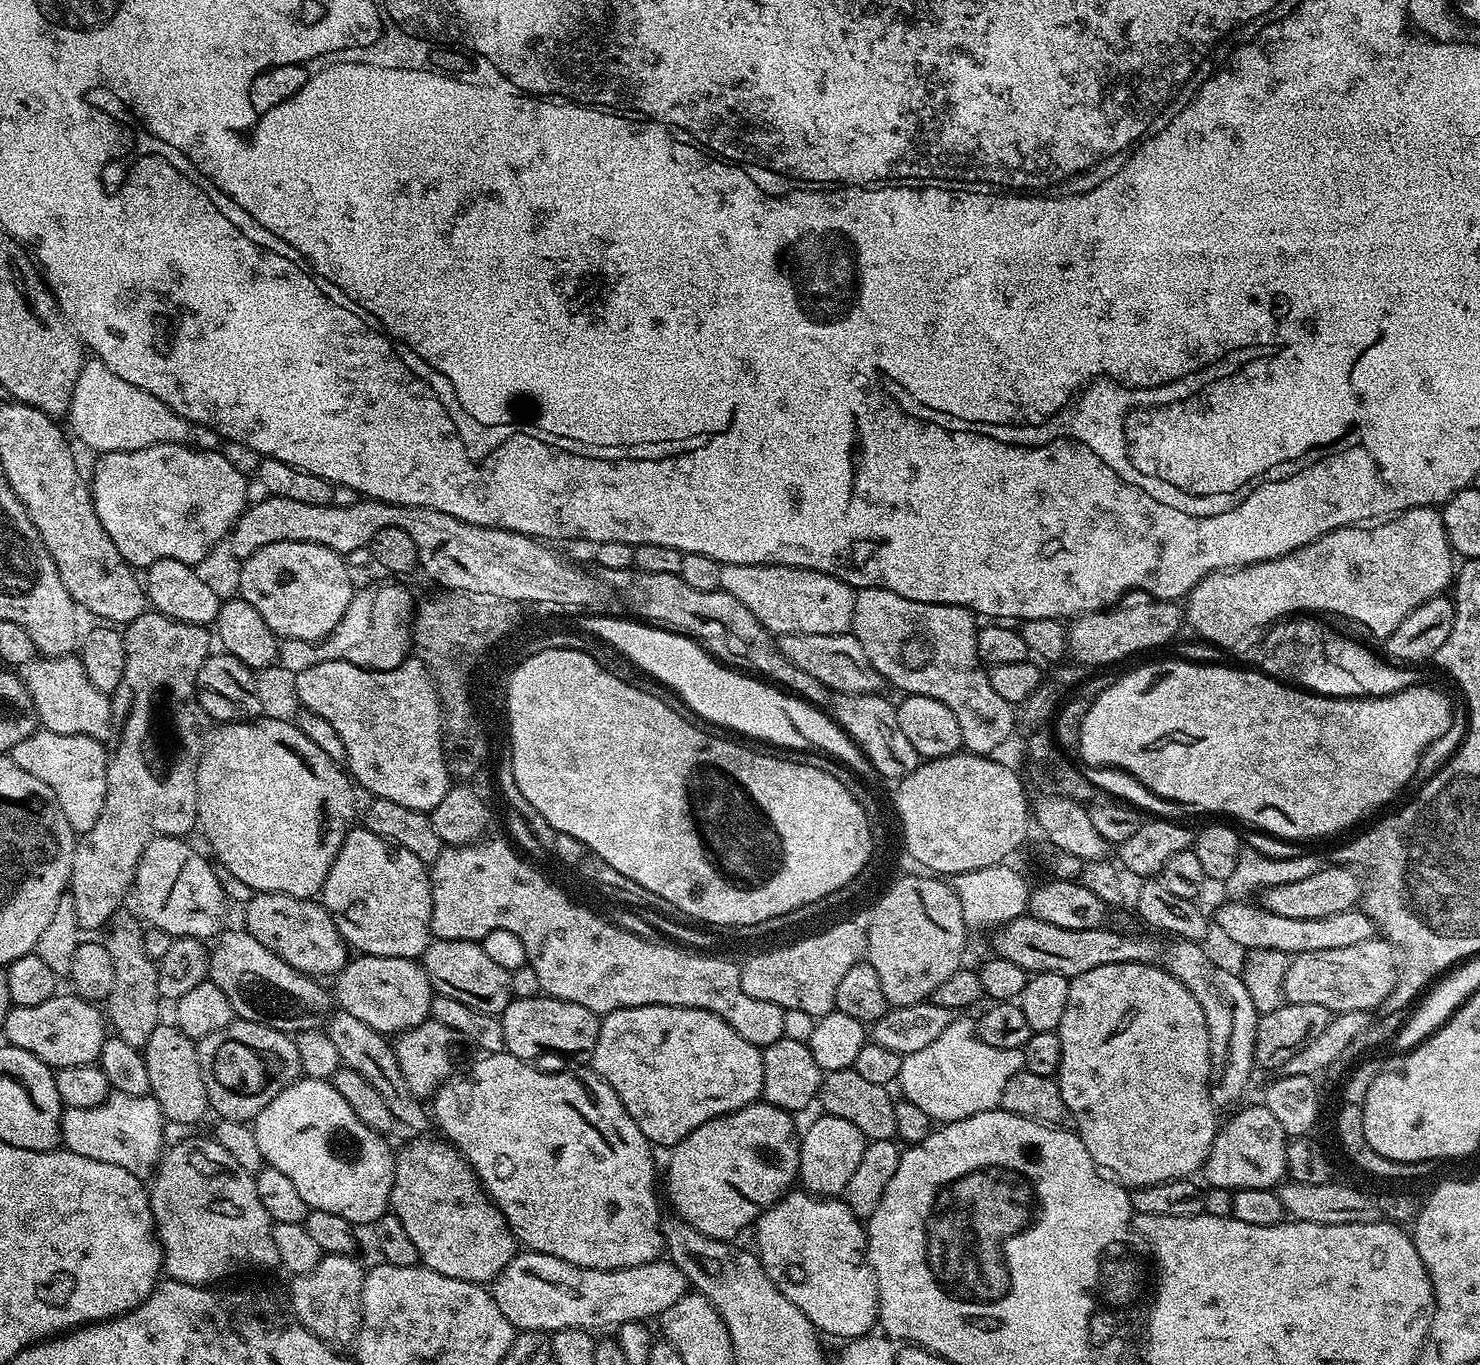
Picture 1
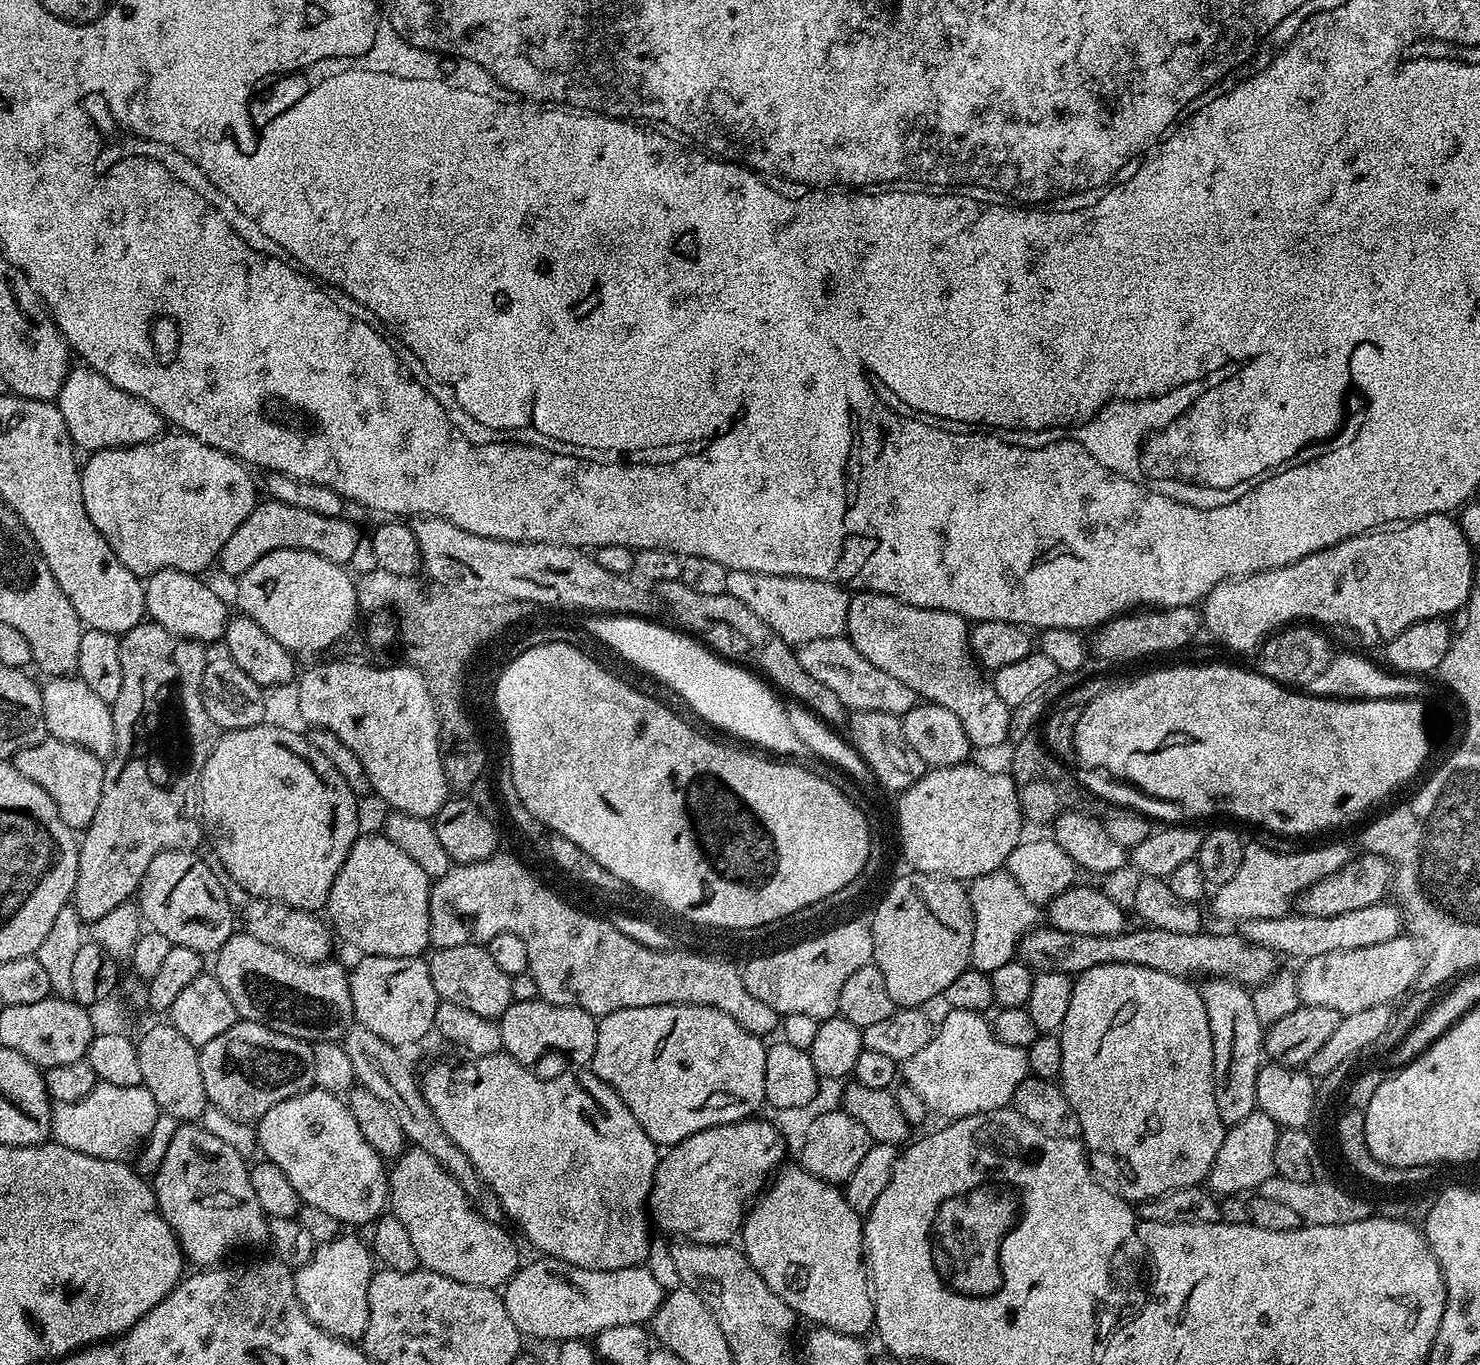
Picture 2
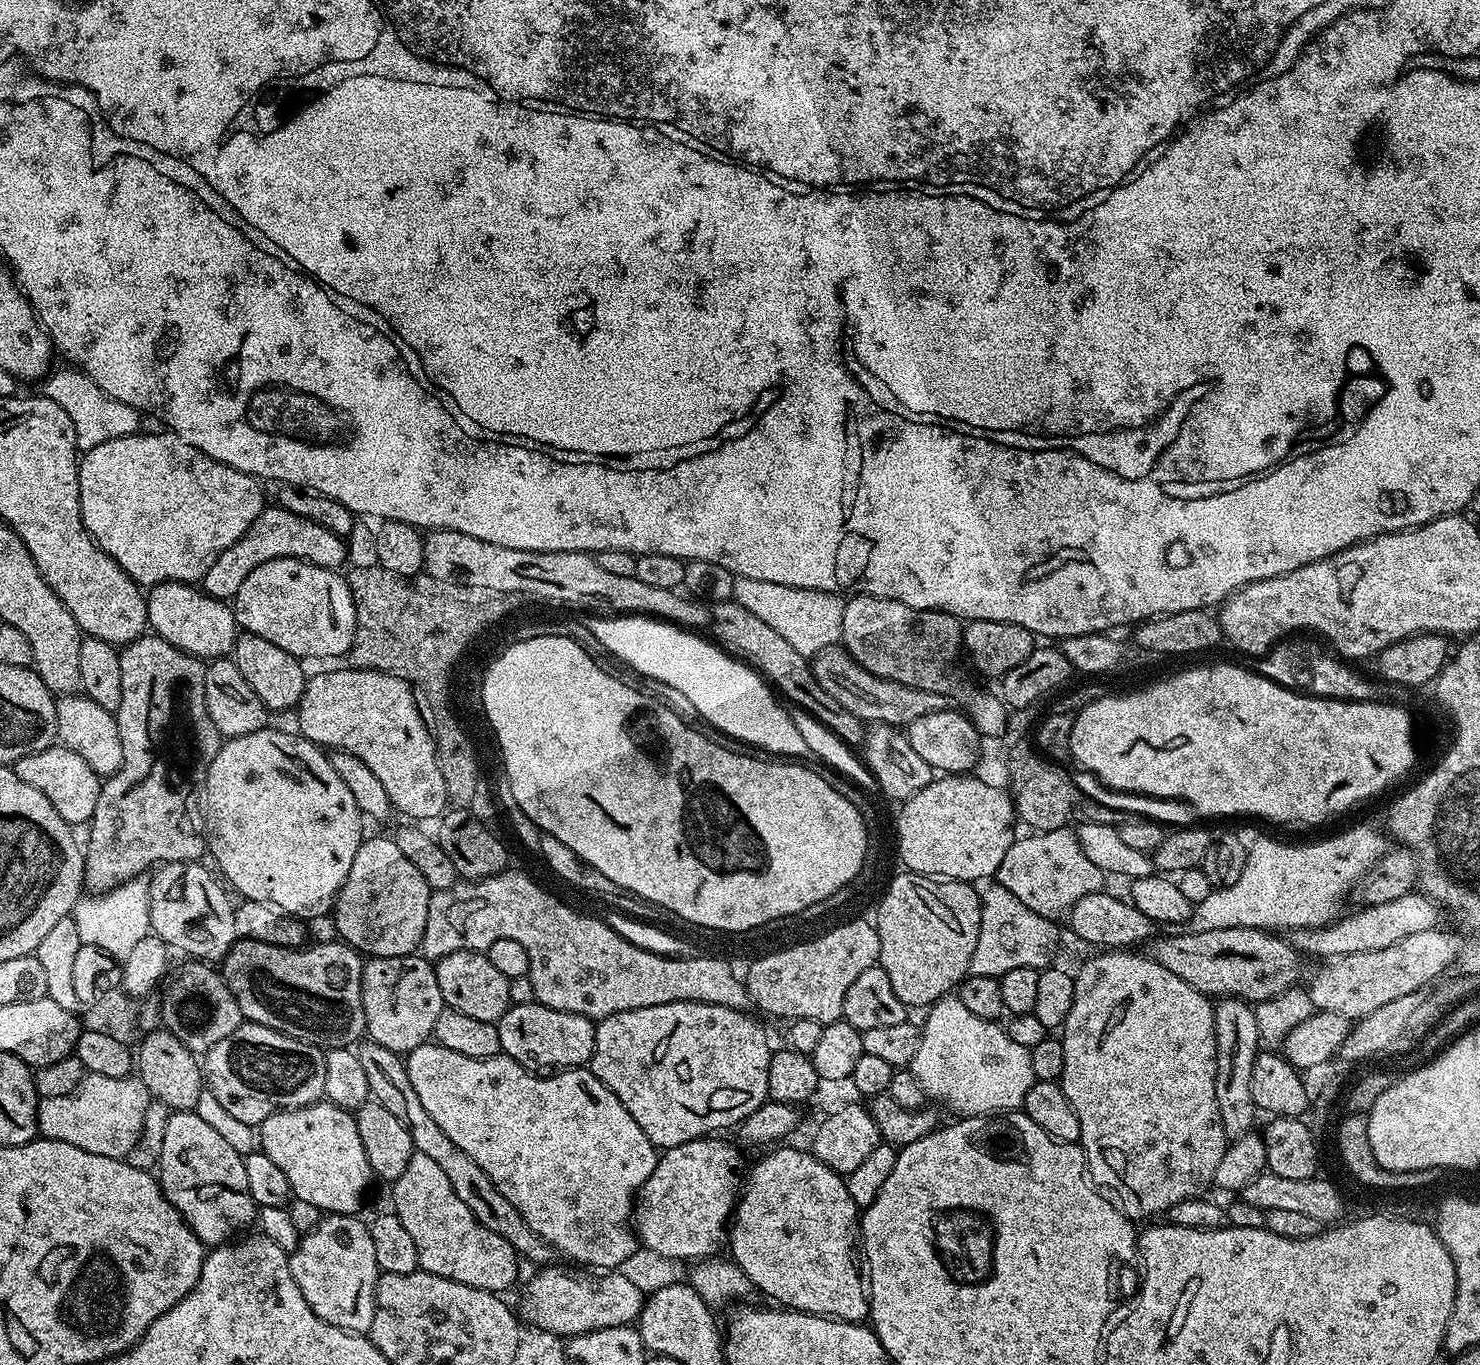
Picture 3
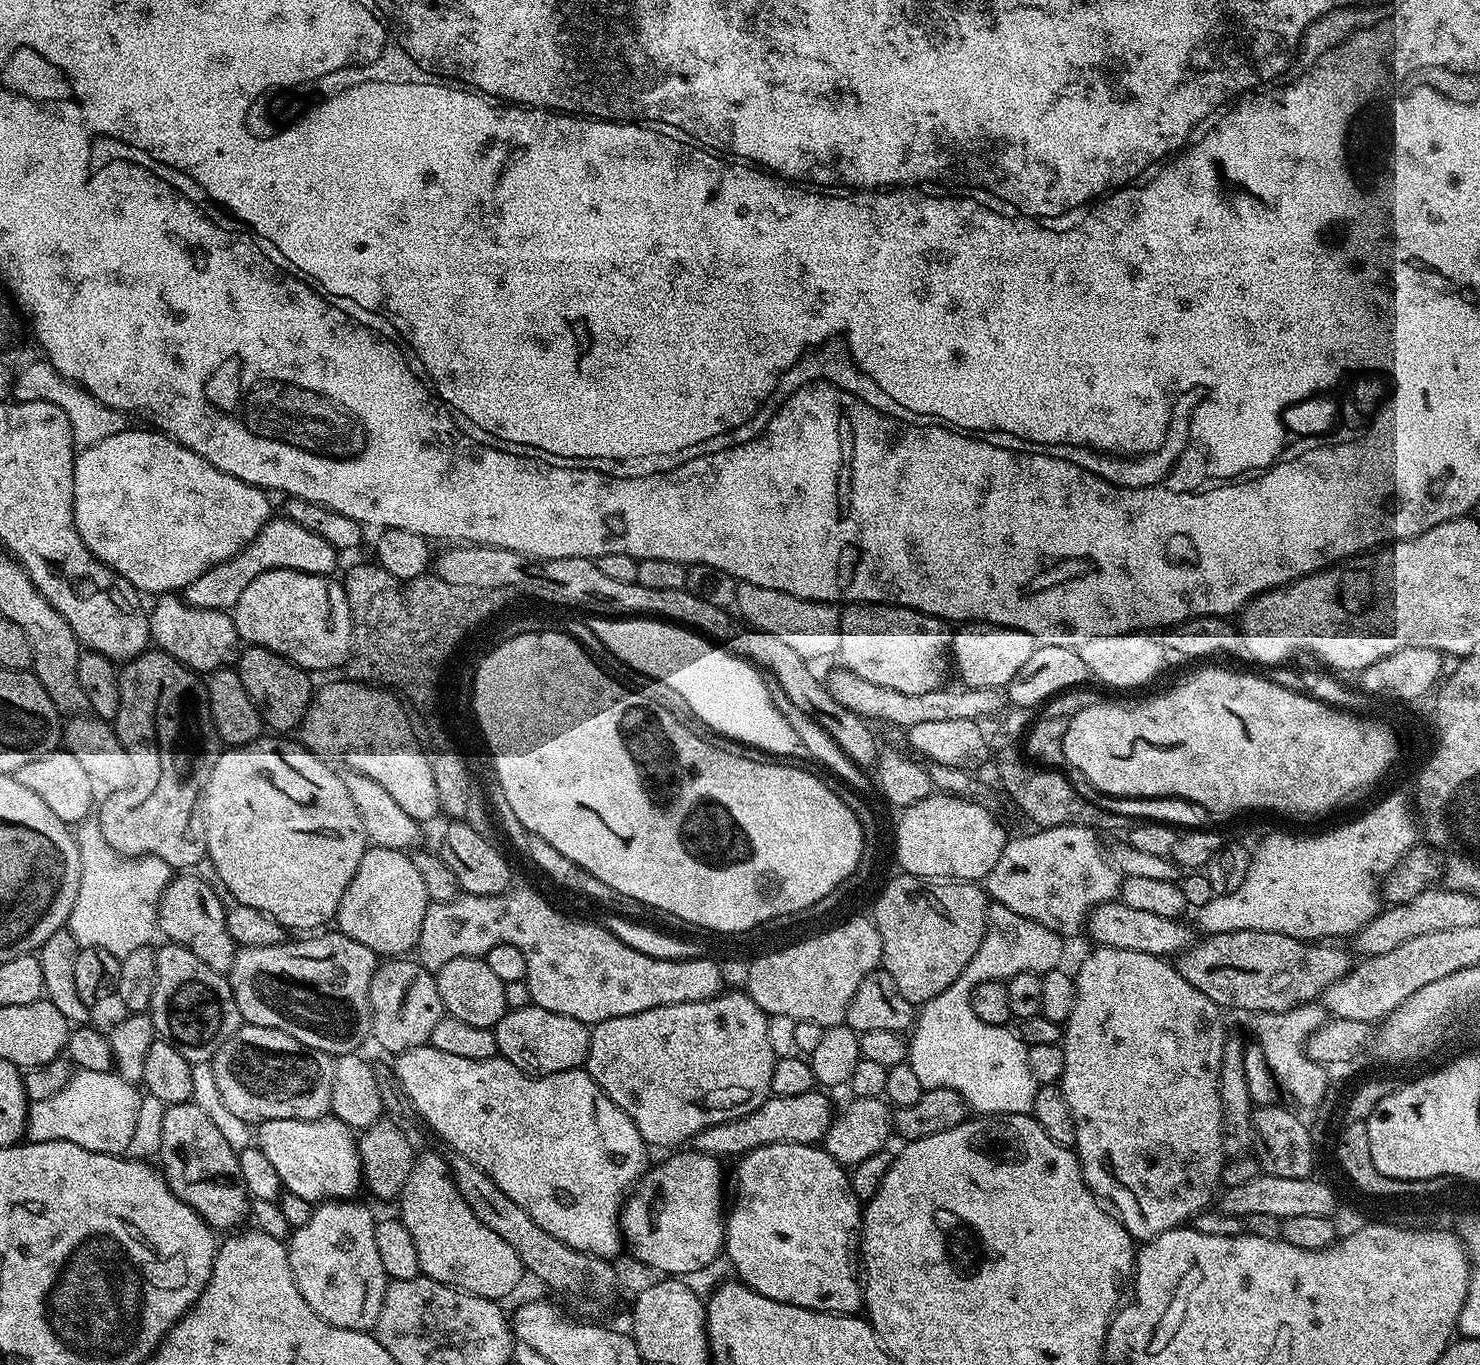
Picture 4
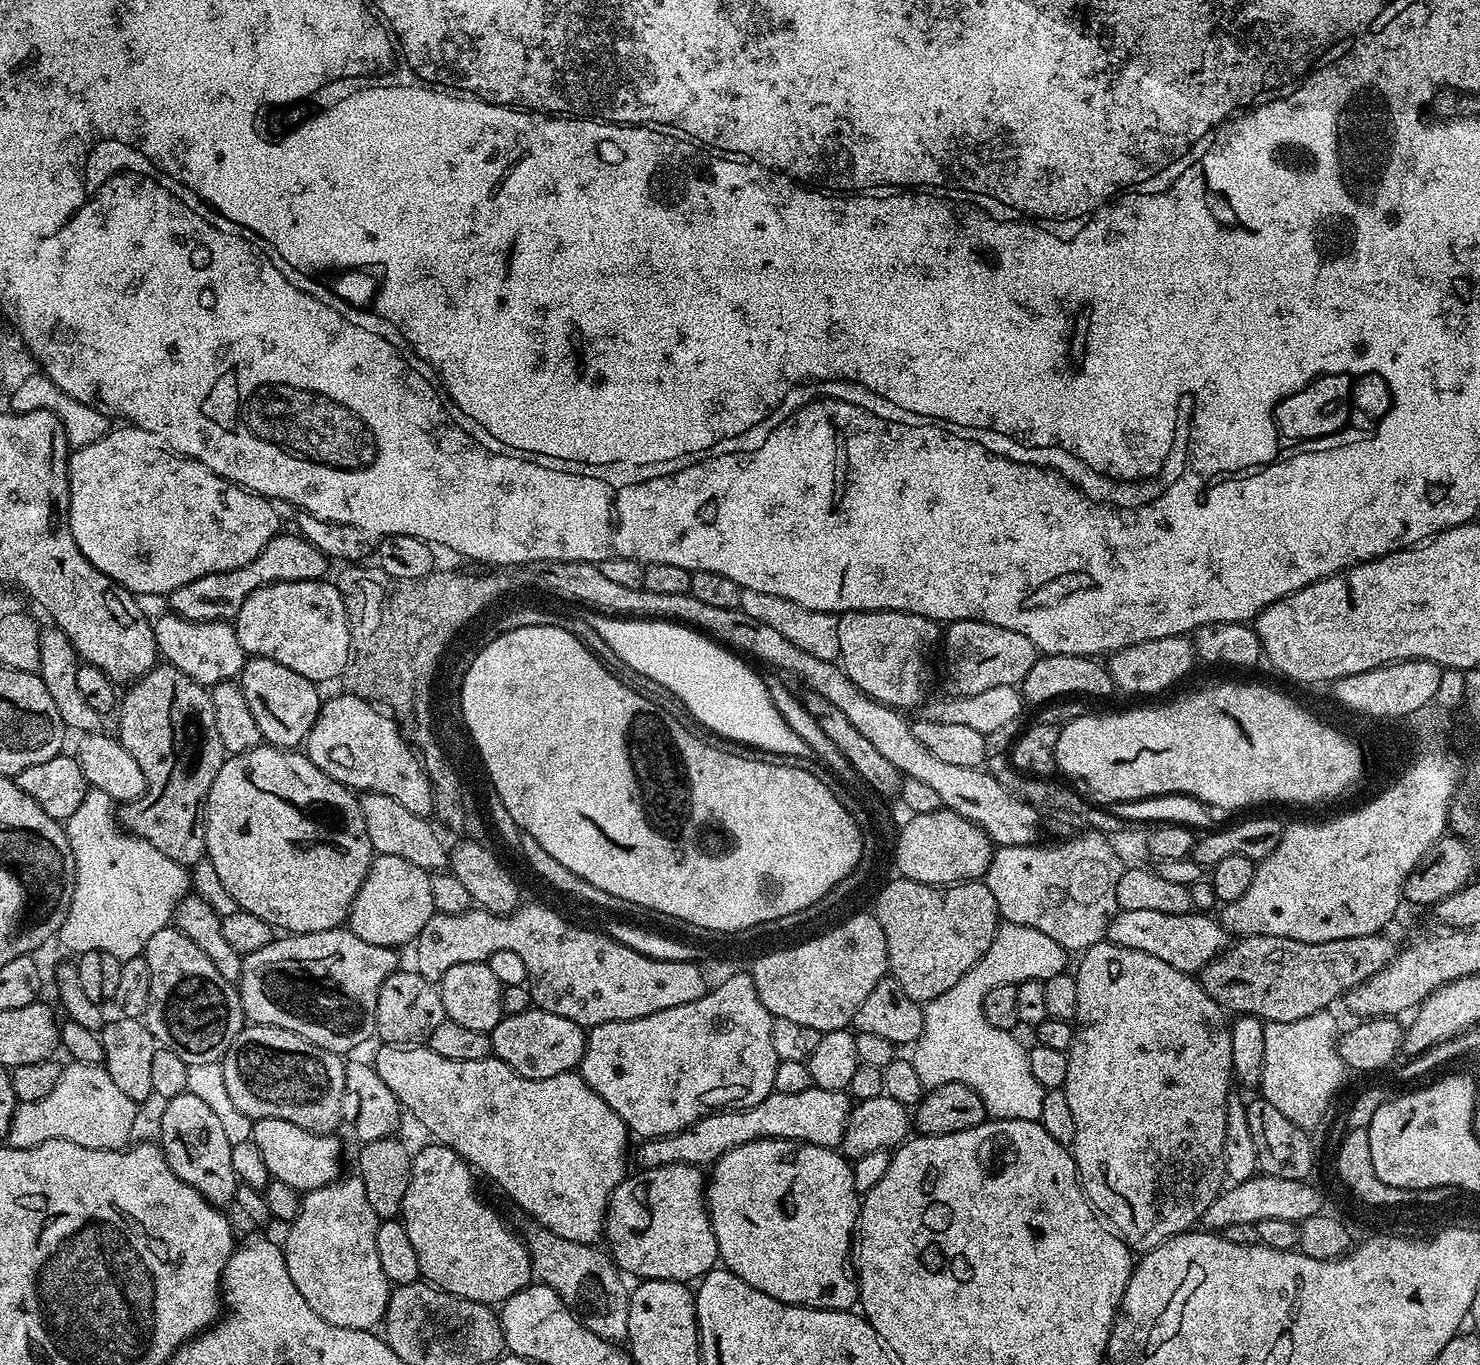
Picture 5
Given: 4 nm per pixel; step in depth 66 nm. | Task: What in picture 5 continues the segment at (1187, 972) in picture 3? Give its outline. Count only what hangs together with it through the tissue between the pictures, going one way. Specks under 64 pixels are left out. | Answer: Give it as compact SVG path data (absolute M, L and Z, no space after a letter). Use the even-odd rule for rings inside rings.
M1377 934L1375 936L1359 936L1358 938L1338 938L1330 942L1298 942L1294 938L1274 938L1273 936L1241 936L1231 946L1224 949L1219 956L1209 960L1198 973L1200 985L1214 998L1214 1002L1221 1008L1232 1014L1243 1014L1246 1016L1257 1016L1265 1022L1294 1022L1298 1018L1310 1018L1310 1014L1318 1014L1331 1009L1336 999L1347 997L1351 988L1357 988L1362 982L1366 982L1378 970L1382 970L1391 960L1395 960L1398 953L1398 946L1388 937L1388 934Z

